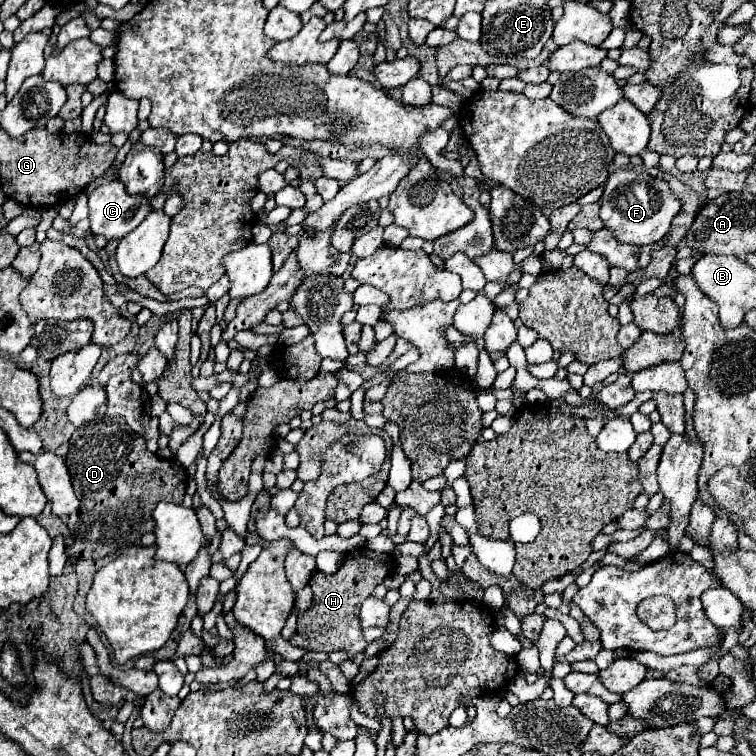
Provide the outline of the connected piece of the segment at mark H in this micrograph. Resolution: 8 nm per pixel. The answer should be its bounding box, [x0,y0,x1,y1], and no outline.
[289,548,395,652]

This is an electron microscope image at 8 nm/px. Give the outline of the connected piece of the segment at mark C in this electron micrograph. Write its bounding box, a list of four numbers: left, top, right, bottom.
[89,180,151,238]

